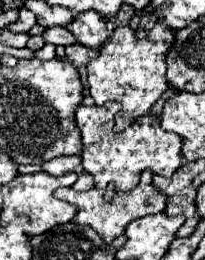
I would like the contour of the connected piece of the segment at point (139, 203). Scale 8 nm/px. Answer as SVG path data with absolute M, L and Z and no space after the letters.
M147 170L147 173L141 179L141 183L135 189L131 189L131 191L119 191L111 201L107 201L103 197L101 189L91 189L91 191L79 193L79 191L75 191L71 187L61 187L61 189L55 191L55 197L63 199L63 201L69 201L69 203L75 203L79 207L73 223L91 225L105 241L113 241L115 237L119 237L119 235L125 233L125 227L131 221L135 221L139 217L145 217L149 213L163 213L163 209L167 207L167 195L163 191L159 191L159 189L153 187L152 177L153 174Z

